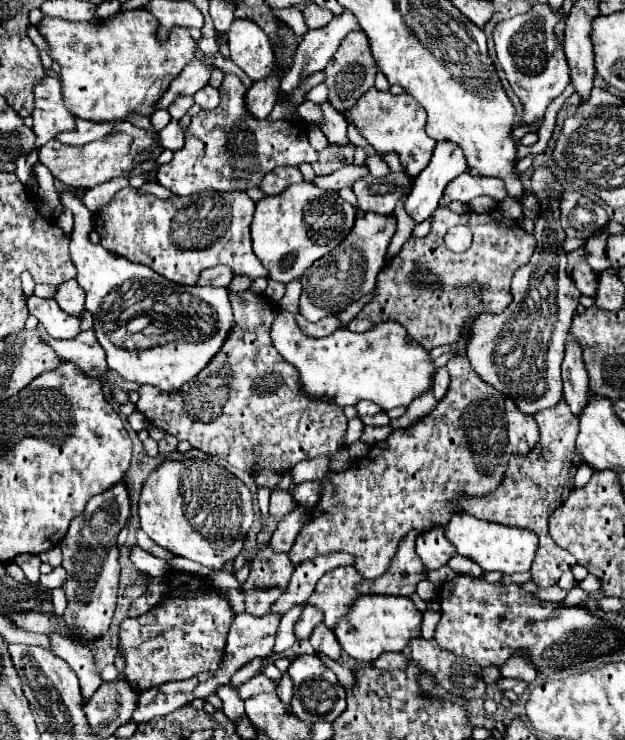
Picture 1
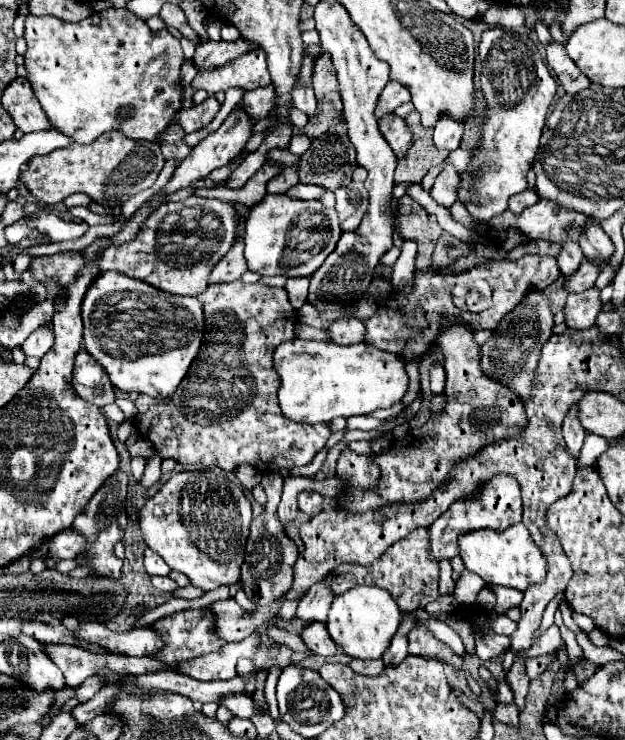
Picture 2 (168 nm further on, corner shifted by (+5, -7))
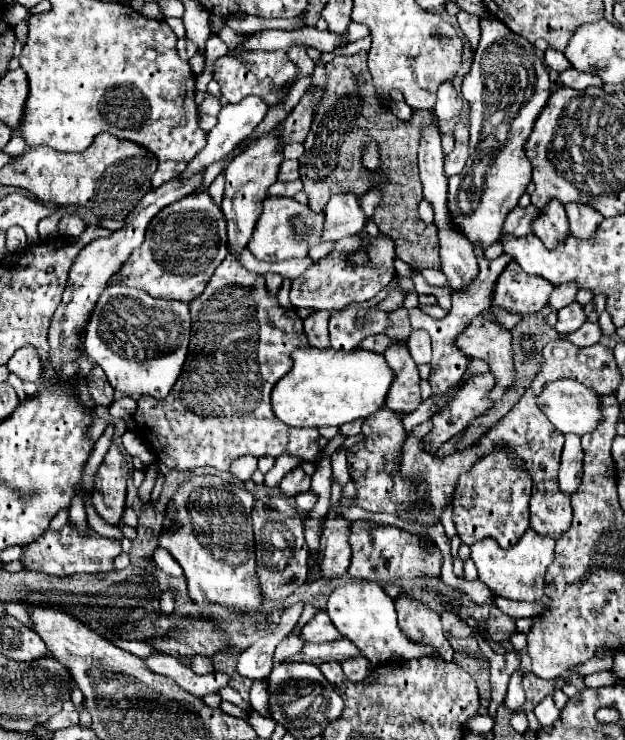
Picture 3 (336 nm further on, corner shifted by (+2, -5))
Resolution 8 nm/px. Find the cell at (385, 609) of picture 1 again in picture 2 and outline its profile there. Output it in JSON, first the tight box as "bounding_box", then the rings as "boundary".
{"bounding_box":[327,586,401,660],"boundary":[[[355,586],[339,596],[335,596],[327,630],[337,646],[343,648],[345,654],[359,660],[371,660],[381,658],[381,654],[389,648],[393,634],[397,632],[401,624],[401,608],[395,604],[393,596],[377,586]]]}

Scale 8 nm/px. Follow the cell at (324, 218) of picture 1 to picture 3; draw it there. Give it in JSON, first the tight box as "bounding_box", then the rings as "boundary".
{"bounding_box":[248,198,322,262],"boundary":[[[266,198],[264,210],[256,222],[254,234],[248,242],[250,252],[258,260],[282,262],[290,258],[306,258],[308,246],[322,234],[322,214],[314,214],[306,204],[292,198]]]}

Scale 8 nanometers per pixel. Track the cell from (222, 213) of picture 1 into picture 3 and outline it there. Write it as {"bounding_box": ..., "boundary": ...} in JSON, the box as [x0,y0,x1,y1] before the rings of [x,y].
{"bounding_box":[118,192,228,304],"boundary":[[[208,192],[186,196],[154,216],[146,230],[144,244],[118,270],[118,282],[144,290],[158,300],[178,300],[188,304],[204,292],[214,270],[228,254],[226,242],[224,214],[212,202]]]}

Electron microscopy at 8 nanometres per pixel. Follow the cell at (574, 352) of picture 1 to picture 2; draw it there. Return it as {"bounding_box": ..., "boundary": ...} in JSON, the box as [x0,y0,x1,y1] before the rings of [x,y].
{"bounding_box":[563,404,585,458],"boundary":[[[571,404],[569,412],[565,414],[563,438],[565,438],[567,450],[577,458],[577,454],[579,454],[579,450],[583,446],[583,440],[585,440],[585,428],[579,422],[579,408],[575,404]]]}

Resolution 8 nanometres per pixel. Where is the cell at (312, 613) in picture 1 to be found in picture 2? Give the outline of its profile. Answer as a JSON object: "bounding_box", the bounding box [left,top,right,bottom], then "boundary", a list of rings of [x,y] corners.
{"bounding_box":[297,580,333,624],"boundary":[[[321,580],[299,602],[297,618],[303,620],[305,624],[309,624],[309,622],[327,622],[327,612],[331,608],[331,602],[333,602],[333,596],[331,596],[331,592],[327,592],[327,582]]]}

